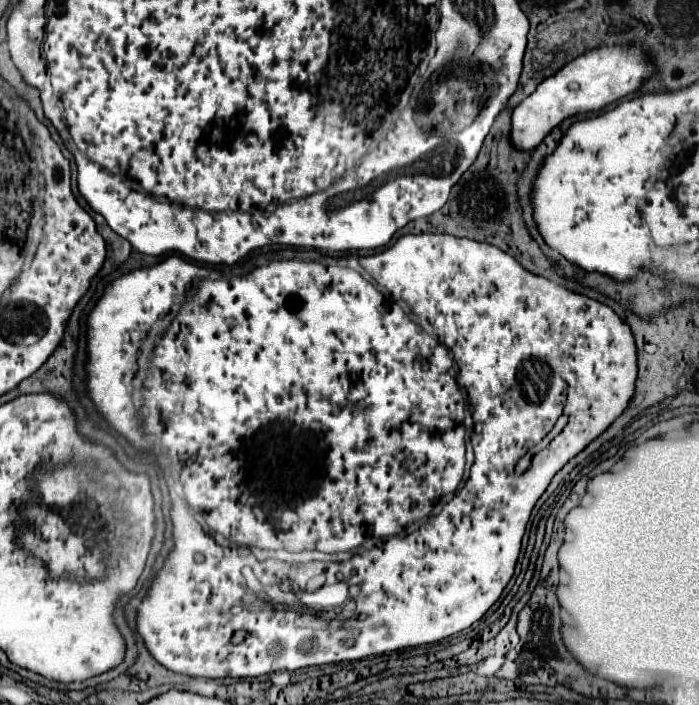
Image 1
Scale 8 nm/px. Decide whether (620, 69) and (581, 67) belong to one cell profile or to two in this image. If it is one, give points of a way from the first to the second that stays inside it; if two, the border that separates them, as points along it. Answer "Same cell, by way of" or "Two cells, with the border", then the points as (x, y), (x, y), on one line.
Same cell, by way of (601, 69)

